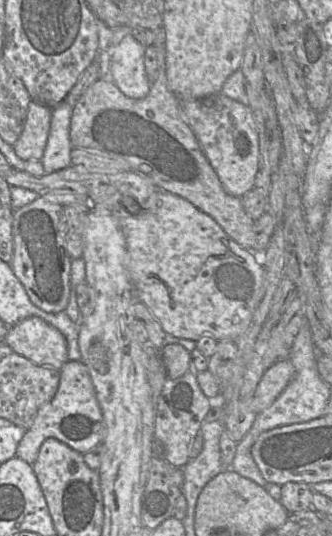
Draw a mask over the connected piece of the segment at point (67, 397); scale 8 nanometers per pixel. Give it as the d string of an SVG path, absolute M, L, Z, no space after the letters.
M68 360L59 371L60 381L56 394L38 411L16 449L16 456L30 465L36 461L40 447L47 438L55 438L85 454L101 445L105 437L103 413L87 366L82 361Z

